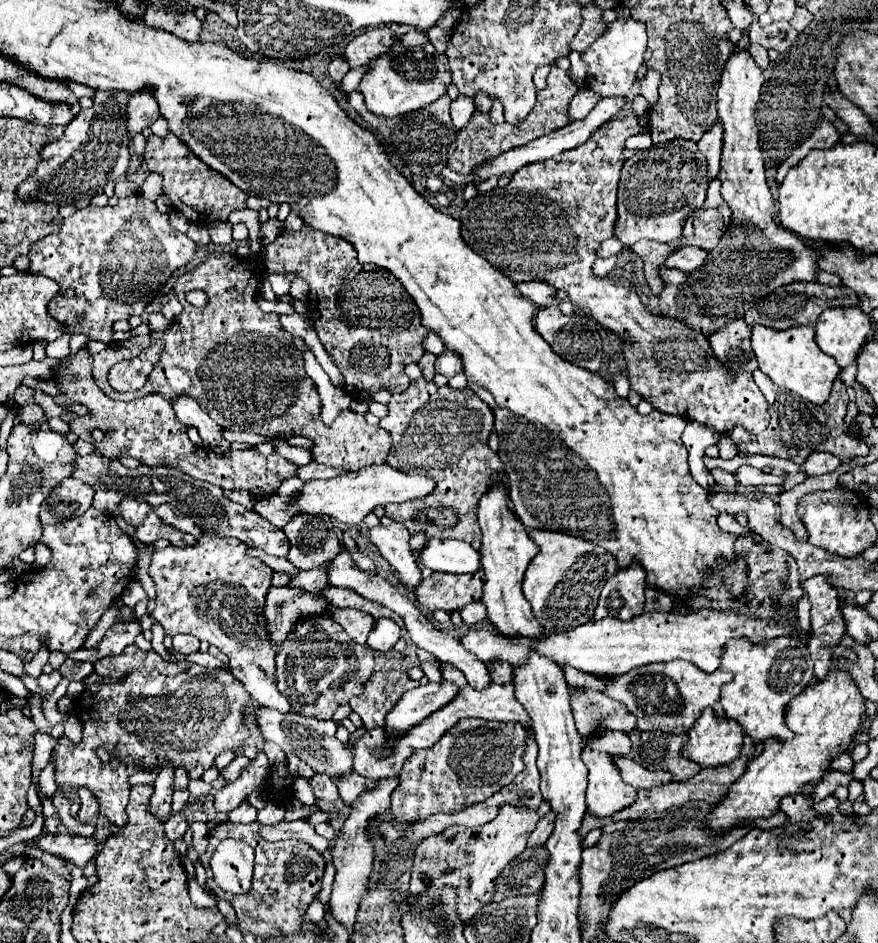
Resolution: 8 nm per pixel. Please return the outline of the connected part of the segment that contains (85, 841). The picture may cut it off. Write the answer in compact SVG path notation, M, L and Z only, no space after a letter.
M39 834L37 838L31 838L25 842L27 848L37 848L41 852L49 852L53 856L61 856L69 862L73 862L77 868L85 868L87 862L97 852L97 842L93 838L83 836L71 836L71 834Z

